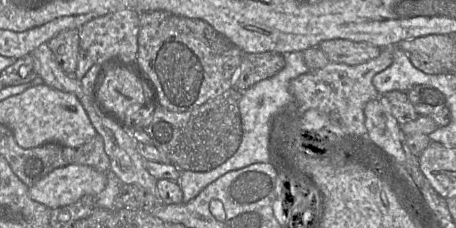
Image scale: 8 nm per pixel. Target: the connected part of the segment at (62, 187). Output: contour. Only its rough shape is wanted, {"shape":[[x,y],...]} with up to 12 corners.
{"shape":[[70,164],[28,188],[49,209],[97,196],[107,173]]}

